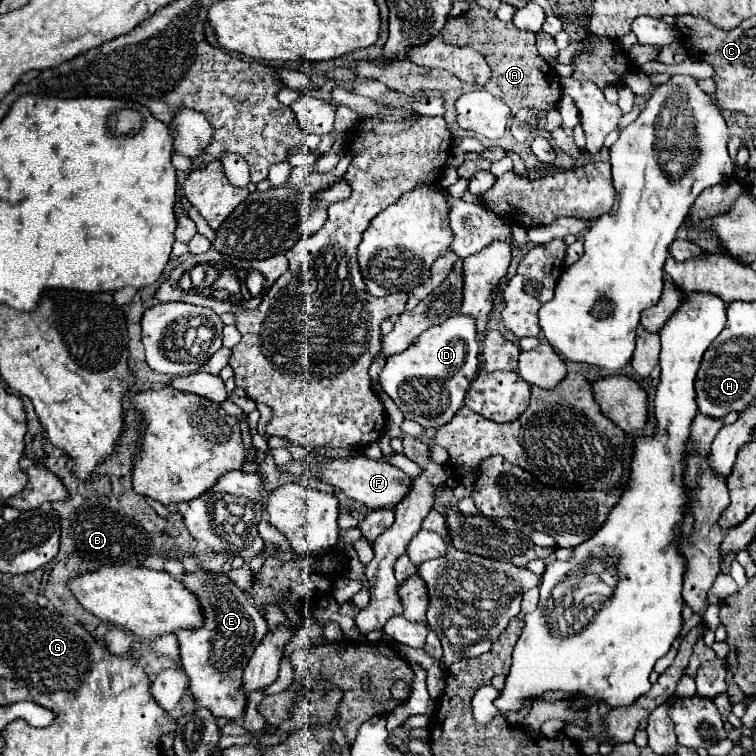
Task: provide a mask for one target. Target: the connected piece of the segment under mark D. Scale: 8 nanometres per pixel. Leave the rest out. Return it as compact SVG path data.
M456 313L444 323L426 329L404 353L390 357L380 375L380 383L406 419L412 419L426 429L438 429L464 405L464 397L480 365L478 355L480 337L474 317Z

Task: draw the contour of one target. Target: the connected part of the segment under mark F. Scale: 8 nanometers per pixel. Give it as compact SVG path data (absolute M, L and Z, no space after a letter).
M304 449L304 459L306 459L307 467L299 476L300 485L307 485L310 479L324 481L324 483L332 485L334 489L342 491L346 497L350 497L370 509L394 509L396 503L400 503L410 491L410 477L386 461L374 461L374 459L368 459L366 455L316 457L316 455L312 455L312 449Z

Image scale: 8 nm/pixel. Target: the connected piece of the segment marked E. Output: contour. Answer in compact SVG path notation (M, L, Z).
M202 567L186 571L182 577L186 589L190 589L204 615L204 625L198 629L178 629L182 669L190 677L190 691L194 699L212 711L214 717L240 719L246 707L246 697L240 693L242 667L250 661L254 649L268 633L266 619L248 601L248 597L230 579L204 571Z

